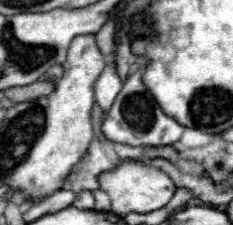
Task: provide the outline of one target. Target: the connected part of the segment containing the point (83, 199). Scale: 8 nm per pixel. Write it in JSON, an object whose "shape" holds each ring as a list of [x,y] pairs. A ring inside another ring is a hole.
{"shape":[[[89,190],[79,192],[77,198],[75,198],[75,202],[73,202],[73,206],[77,206],[77,208],[93,208],[93,206],[95,206],[93,192],[89,192]]]}

